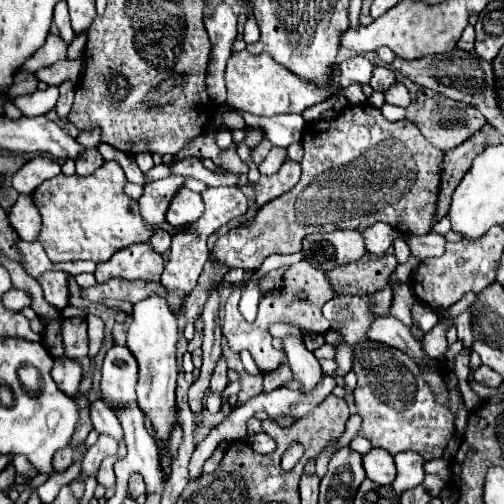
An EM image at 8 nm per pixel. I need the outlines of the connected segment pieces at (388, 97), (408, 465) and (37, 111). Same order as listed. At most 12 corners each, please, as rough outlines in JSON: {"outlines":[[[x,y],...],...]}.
{"outlines":[[[401,83],[385,91],[385,103],[407,107],[409,91]],[[419,453],[395,455],[397,477],[393,489],[403,493],[425,477],[425,459]],[[57,87],[17,97],[13,103],[23,115],[43,115],[59,99]]]}

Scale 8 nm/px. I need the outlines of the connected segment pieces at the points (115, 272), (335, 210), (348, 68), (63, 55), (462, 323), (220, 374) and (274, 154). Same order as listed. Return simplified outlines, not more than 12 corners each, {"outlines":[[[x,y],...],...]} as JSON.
{"outlines":[[[149,243],[119,249],[99,263],[99,283],[113,277],[159,281],[163,257]],[[347,105],[305,125],[301,181],[221,235],[257,271],[311,233],[427,235],[443,151]],[[361,55],[339,65],[339,89],[369,83],[373,63]],[[49,35],[45,45],[25,61],[23,69],[35,73],[39,67],[67,59],[67,43]],[[469,311],[455,321],[457,337],[471,351],[473,333]],[[221,355],[213,375],[211,391],[227,387],[227,361]],[[274,146],[259,165],[260,173],[277,173],[286,149]]]}

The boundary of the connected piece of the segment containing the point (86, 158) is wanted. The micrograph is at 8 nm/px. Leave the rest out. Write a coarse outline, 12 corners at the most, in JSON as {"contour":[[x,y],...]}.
{"contour":[[97,147],[75,157],[77,175],[85,177],[103,165]]}

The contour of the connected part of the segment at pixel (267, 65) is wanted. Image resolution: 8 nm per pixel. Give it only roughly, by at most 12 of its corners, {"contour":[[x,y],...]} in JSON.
{"contour":[[233,53],[227,103],[253,115],[303,113],[327,93],[267,53]]}

